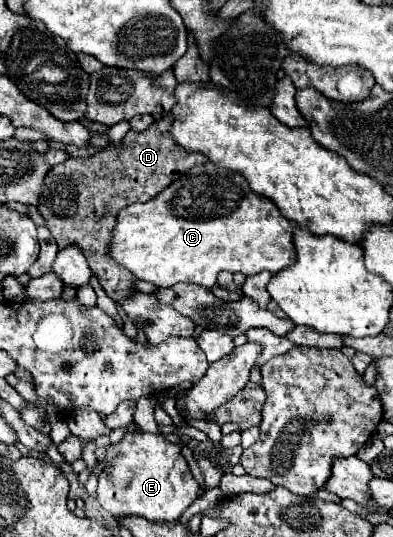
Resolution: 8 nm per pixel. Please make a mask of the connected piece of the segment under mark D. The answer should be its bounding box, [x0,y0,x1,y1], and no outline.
[38,112,208,302]

